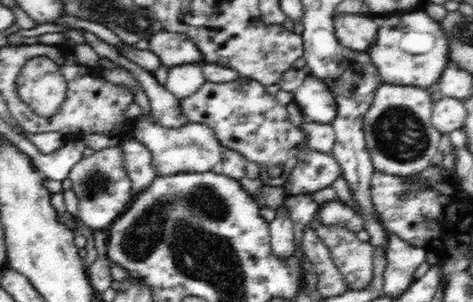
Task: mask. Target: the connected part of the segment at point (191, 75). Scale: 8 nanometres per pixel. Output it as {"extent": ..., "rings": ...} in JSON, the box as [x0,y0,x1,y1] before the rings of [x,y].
{"extent":[164,63,206,100],"rings":[[[193,63],[169,68],[164,86],[174,97],[181,100],[194,94],[206,80],[202,63]]]}

